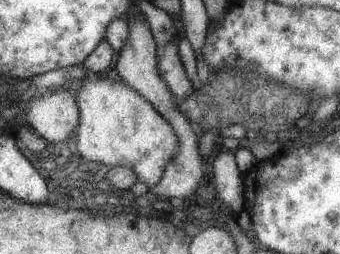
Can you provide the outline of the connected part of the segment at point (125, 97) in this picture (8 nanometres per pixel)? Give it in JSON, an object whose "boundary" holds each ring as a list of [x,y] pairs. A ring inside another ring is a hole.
{"boundary":[[[89,76],[72,94],[79,109],[75,145],[82,159],[103,165],[122,165],[133,171],[139,183],[156,187],[165,163],[177,151],[177,137],[155,108],[130,87],[105,77]]]}

